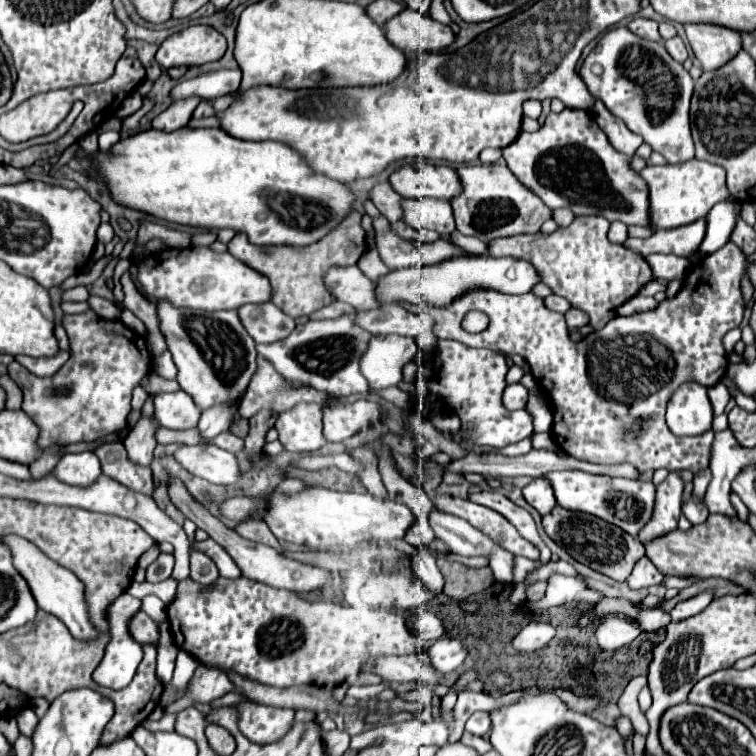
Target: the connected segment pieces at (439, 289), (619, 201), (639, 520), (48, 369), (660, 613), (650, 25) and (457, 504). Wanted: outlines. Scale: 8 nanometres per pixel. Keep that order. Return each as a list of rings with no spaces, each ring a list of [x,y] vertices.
[[[460,256],[460,258],[450,258],[434,266],[416,266],[416,268],[406,268],[406,270],[392,270],[388,276],[378,280],[378,294],[382,294],[382,302],[390,304],[396,300],[408,300],[420,306],[446,306],[446,302],[458,298],[458,294],[470,290],[472,286],[486,286],[492,290],[502,290],[504,294],[526,294],[532,290],[534,284],[538,284],[540,278],[526,260],[514,260],[514,258],[494,258],[494,256]]]
[[[564,108],[560,114],[550,112],[538,132],[522,132],[502,154],[518,180],[538,192],[546,206],[554,210],[570,208],[576,216],[598,214],[610,222],[620,220],[628,226],[650,226],[646,222],[646,184],[640,174],[630,170],[626,156],[618,154],[594,116],[586,110]]]
[[[556,470],[556,472],[544,474],[544,478],[552,484],[554,496],[562,508],[594,514],[610,524],[620,526],[632,536],[638,536],[638,532],[648,524],[648,520],[654,514],[656,486],[646,480],[610,478],[610,476],[588,474],[582,470]]]
[[[60,350],[60,354],[52,356],[52,358],[32,358],[32,356],[16,356],[16,360],[28,368],[32,374],[36,376],[52,376],[56,374],[64,362],[70,358],[70,354],[66,350]]]
[[[642,606],[642,612],[640,612],[640,616],[636,618],[636,622],[638,622],[638,626],[640,626],[642,630],[646,630],[646,632],[656,632],[656,630],[668,626],[670,614],[664,612],[664,610],[660,610],[660,608],[646,608],[646,606]]]
[[[634,18],[628,28],[640,36],[640,38],[646,38],[646,40],[654,40],[654,42],[662,42],[662,36],[658,32],[658,24],[654,20],[646,20],[646,18]]]
[[[438,496],[436,508],[442,512],[450,512],[460,518],[466,518],[472,526],[482,530],[486,536],[490,536],[494,542],[498,542],[502,548],[510,550],[515,556],[526,556],[534,561],[539,559],[538,548],[530,544],[528,540],[524,540],[518,534],[518,530],[502,514],[498,514],[492,508],[486,508],[468,500],[452,498],[452,496]]]

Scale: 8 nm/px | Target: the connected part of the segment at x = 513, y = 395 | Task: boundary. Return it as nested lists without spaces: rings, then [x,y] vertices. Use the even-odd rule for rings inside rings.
[[[520,382],[506,386],[504,396],[502,396],[502,402],[504,402],[504,406],[506,406],[508,410],[526,408],[526,402],[528,402],[528,388],[522,386]]]

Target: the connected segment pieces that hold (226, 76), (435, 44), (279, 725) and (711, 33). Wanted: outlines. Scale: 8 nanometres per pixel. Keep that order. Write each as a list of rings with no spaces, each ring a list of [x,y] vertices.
[[[240,68],[236,70],[214,70],[202,76],[182,80],[170,90],[170,100],[184,100],[190,96],[198,98],[216,98],[238,90],[240,86]]]
[[[406,8],[398,18],[392,18],[384,30],[386,36],[390,36],[390,42],[398,44],[404,52],[440,52],[456,42],[456,34],[450,26],[412,8]]]
[[[236,704],[240,732],[258,744],[278,742],[294,724],[294,710],[262,704]]]
[[[686,26],[686,36],[702,70],[718,70],[742,50],[742,38],[740,34],[734,34],[734,30],[722,30],[718,26]]]

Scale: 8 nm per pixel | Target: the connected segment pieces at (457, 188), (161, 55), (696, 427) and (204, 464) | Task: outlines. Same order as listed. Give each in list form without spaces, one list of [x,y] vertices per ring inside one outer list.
[[[424,162],[402,166],[390,176],[390,184],[404,198],[454,200],[462,194],[462,182],[456,170]]]
[[[188,26],[182,32],[168,36],[158,52],[156,62],[162,68],[200,66],[220,60],[226,52],[226,38],[212,26]]]
[[[690,382],[688,386],[680,386],[668,402],[666,422],[676,436],[702,436],[704,432],[712,430],[712,418],[714,418],[714,412],[712,412],[712,404],[706,394],[706,388],[696,382]]]
[[[180,446],[174,456],[190,474],[212,484],[238,484],[246,476],[238,458],[218,446],[210,446],[210,450],[202,450],[202,446]]]

